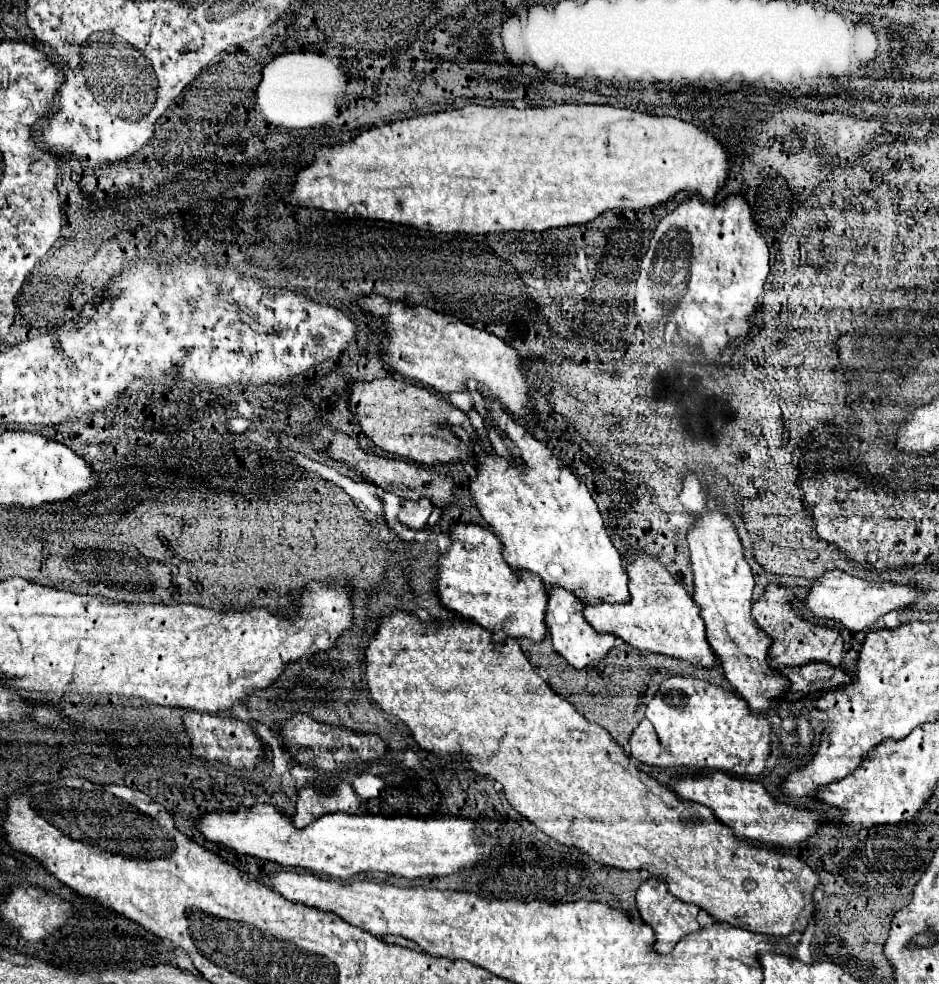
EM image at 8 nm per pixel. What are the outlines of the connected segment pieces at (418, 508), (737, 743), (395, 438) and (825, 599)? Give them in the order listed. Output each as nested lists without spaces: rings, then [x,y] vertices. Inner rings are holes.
[[[420,498],[420,500],[404,500],[402,508],[398,512],[398,520],[402,524],[406,524],[408,528],[424,528],[426,520],[432,512],[432,504],[428,502],[428,498]]]
[[[672,676],[660,684],[656,696],[648,704],[644,720],[632,732],[630,750],[632,758],[648,766],[662,767],[662,760],[664,766],[714,768],[728,774],[754,776],[764,770],[764,762],[770,756],[770,734],[770,722],[762,714],[752,714],[748,704],[732,696],[732,692],[704,680]]]
[[[396,378],[356,382],[350,388],[348,408],[350,408],[350,414],[356,414],[362,434],[366,434],[376,446],[380,446],[386,452],[392,452],[412,462],[428,464],[428,466],[438,464],[438,462],[448,464],[456,460],[466,462],[472,456],[470,444],[462,442],[448,428],[440,428],[438,424],[438,422],[444,424],[444,422],[458,420],[458,424],[466,426],[468,416],[462,410],[448,404],[446,398],[440,398],[438,394],[430,392],[424,386],[410,384],[404,380],[396,380]],[[454,412],[458,412],[458,416]]]
[[[828,570],[810,584],[808,596],[802,600],[802,604],[816,618],[828,618],[842,624],[850,632],[862,632],[870,628],[886,612],[906,608],[918,594],[920,590],[912,584],[902,586],[902,584],[892,584],[892,582],[866,582],[842,570]]]

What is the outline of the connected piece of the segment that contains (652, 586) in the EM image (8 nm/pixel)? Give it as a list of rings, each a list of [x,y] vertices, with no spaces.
[[[628,550],[624,554],[624,570],[630,580],[632,600],[628,604],[584,604],[584,618],[596,632],[608,632],[622,638],[626,644],[638,650],[652,650],[672,658],[688,660],[694,666],[708,668],[716,662],[712,648],[708,646],[704,620],[700,618],[700,606],[692,596],[674,580],[668,568],[646,554],[644,550]]]

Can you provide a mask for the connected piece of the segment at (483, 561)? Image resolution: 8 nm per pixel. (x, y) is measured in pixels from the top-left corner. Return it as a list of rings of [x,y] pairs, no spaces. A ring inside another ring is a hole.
[[[456,524],[448,536],[452,544],[436,564],[436,594],[440,604],[490,630],[494,642],[504,642],[506,636],[542,640],[546,636],[544,610],[548,596],[540,578],[526,570],[512,570],[502,558],[500,540],[484,526]]]

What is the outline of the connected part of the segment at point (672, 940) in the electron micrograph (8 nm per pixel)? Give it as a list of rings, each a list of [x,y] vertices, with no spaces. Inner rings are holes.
[[[650,878],[638,888],[636,906],[638,906],[640,918],[644,920],[644,924],[652,926],[652,930],[654,930],[656,940],[652,944],[652,950],[656,950],[658,954],[668,954],[686,934],[692,934],[692,932],[696,932],[700,928],[698,920],[696,920],[700,908],[694,906],[694,904],[686,904],[686,902],[676,900],[668,892],[668,886],[664,886],[664,882],[660,882],[658,878]]]

